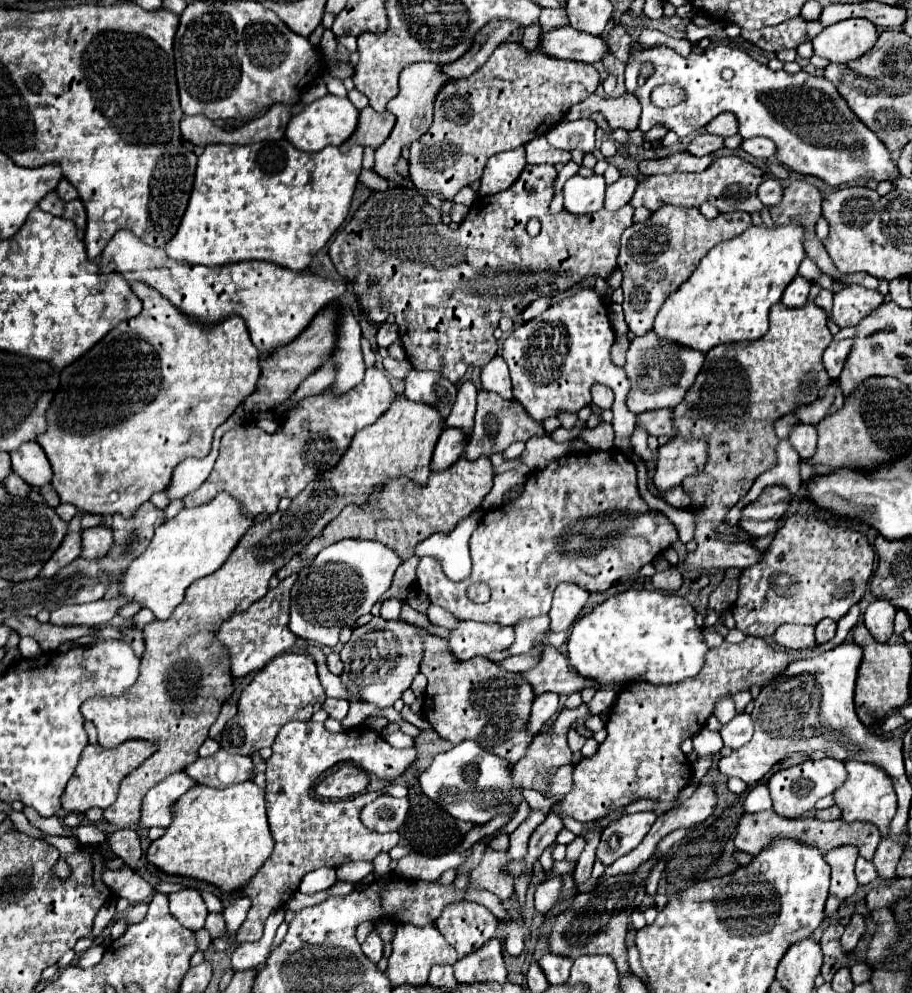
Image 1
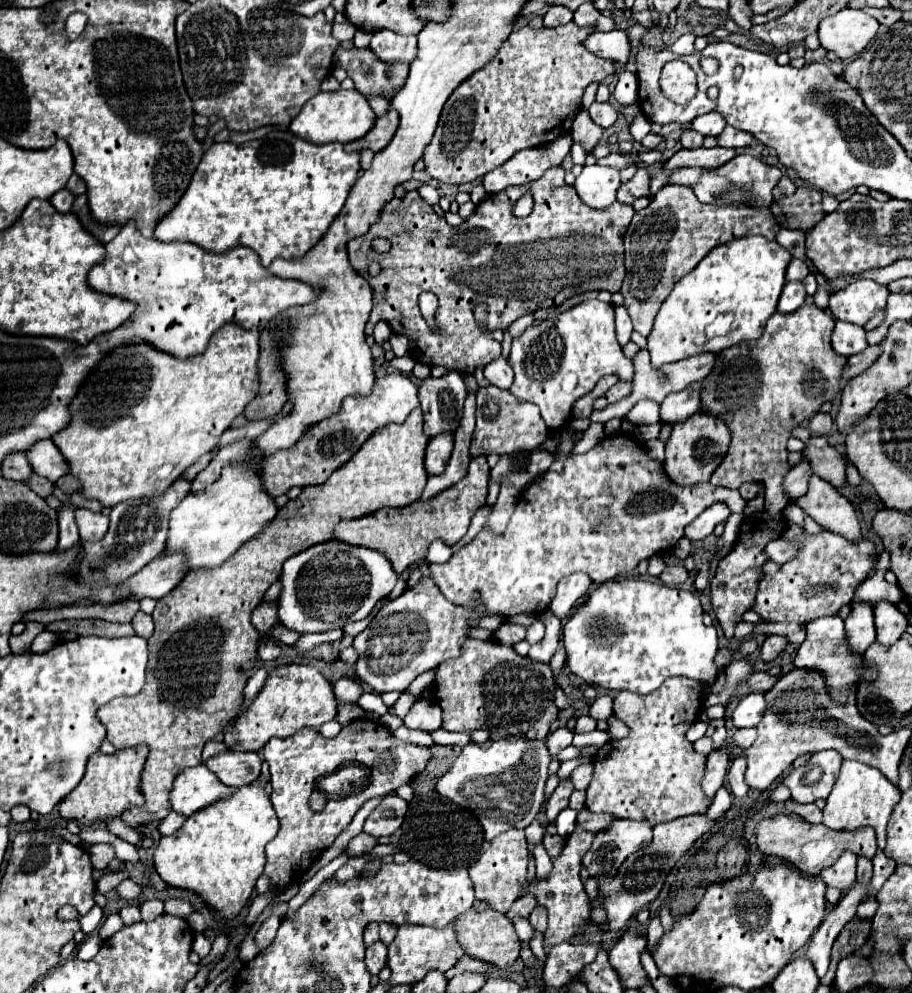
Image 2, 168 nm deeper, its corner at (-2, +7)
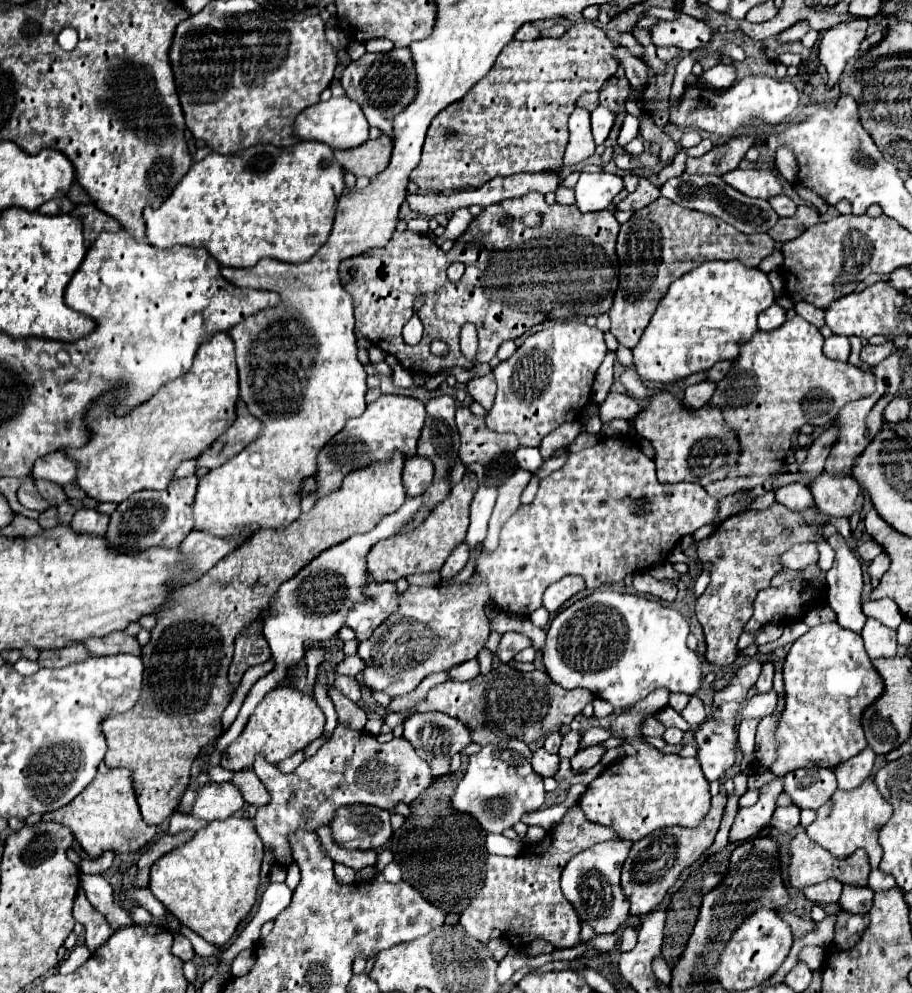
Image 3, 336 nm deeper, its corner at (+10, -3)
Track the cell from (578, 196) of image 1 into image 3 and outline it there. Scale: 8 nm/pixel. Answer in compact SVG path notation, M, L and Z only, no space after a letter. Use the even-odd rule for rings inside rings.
M581 172L579 182L575 186L575 206L581 212L599 212L605 210L613 196L623 188L623 180L617 174Z

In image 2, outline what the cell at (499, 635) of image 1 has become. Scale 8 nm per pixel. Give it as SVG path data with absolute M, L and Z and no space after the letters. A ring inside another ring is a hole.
M503 622L495 632L493 632L493 638L501 644L507 644L507 646L513 646L521 640L525 640L525 632L527 628L523 626L515 626L515 624L509 624L509 622Z

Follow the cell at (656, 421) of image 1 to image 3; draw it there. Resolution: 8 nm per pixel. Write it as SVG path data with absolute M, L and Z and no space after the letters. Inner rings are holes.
M699 382L699 384L687 386L685 396L683 396L683 404L689 410L697 410L697 408L701 408L701 406L705 406L709 402L713 390L715 390L713 382Z

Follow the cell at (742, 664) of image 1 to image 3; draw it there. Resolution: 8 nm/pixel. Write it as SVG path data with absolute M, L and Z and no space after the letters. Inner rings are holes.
M655 690L655 694L647 696L637 706L613 716L609 730L615 736L625 738L635 748L635 756L623 756L617 762L605 766L605 770L587 786L587 792L579 800L587 820L601 826L611 826L611 830L615 830L621 840L637 842L659 828L693 828L699 826L709 812L711 794L699 762L695 758L659 752L645 740L641 732L645 718L655 716L665 706L669 706L669 694L671 692L667 690Z

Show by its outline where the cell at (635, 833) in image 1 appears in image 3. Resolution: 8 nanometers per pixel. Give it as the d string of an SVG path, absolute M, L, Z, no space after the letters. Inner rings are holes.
M615 838L615 840L599 842L579 852L573 860L569 860L569 864L561 874L561 890L565 898L581 914L581 918L593 926L597 934L611 934L619 930L629 916L629 902L625 902L625 896L619 886L621 866L629 856L629 850L631 850L631 842L627 840Z

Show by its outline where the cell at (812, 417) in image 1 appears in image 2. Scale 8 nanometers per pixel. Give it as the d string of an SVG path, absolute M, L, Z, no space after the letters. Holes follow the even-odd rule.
M869 346L867 350L863 350L863 352L851 356L849 362L847 362L847 366L845 366L841 386L845 386L845 382L847 382L849 378L859 376L863 370L867 370L867 366L869 366L875 358L879 358L879 354L881 354L881 348L879 348L879 346Z

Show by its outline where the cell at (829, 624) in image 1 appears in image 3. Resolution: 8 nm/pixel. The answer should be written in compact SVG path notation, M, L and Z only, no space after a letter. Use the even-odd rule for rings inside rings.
M837 622L813 626L807 634L793 642L783 664L783 682L787 704L777 728L779 756L769 768L775 776L783 776L795 768L803 768L809 760L821 760L823 766L835 768L837 764L853 758L867 746L867 740L861 730L861 712L881 696L883 680L875 672L863 648L863 638L859 634L841 628Z

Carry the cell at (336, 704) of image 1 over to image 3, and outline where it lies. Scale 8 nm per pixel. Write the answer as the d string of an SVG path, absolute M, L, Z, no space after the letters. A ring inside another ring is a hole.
M339 676L339 678L335 678L333 688L337 688L343 696L347 696L347 698L353 700L353 702L359 702L359 698L361 698L361 690L359 690L359 684L357 684L355 678Z

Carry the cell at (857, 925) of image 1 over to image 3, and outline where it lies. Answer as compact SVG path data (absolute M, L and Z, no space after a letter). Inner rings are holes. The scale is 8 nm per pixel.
M843 886L839 906L849 914L867 914L873 904L873 890L867 886Z

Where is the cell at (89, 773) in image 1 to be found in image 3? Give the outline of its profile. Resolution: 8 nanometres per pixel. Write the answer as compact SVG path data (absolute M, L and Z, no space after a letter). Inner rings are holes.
M111 768L107 774L97 772L97 778L79 794L79 798L73 798L67 806L59 810L47 812L43 820L71 828L75 840L91 858L97 858L107 850L135 852L157 834L157 826L149 826L141 818L133 792L131 770L127 768Z

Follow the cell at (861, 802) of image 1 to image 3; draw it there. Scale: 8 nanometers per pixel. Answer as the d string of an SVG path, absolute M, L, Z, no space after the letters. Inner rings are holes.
M867 778L853 790L835 790L831 800L817 810L817 818L805 828L805 832L833 856L849 856L857 848L863 848L869 856L871 868L877 868L881 862L881 846L877 842L877 834L891 814L891 804L879 794L875 782Z

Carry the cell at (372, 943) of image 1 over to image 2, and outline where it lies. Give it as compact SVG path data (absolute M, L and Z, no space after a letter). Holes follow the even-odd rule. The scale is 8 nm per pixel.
M375 942L367 948L365 954L365 966L371 974L379 974L387 964L387 946L383 942Z

